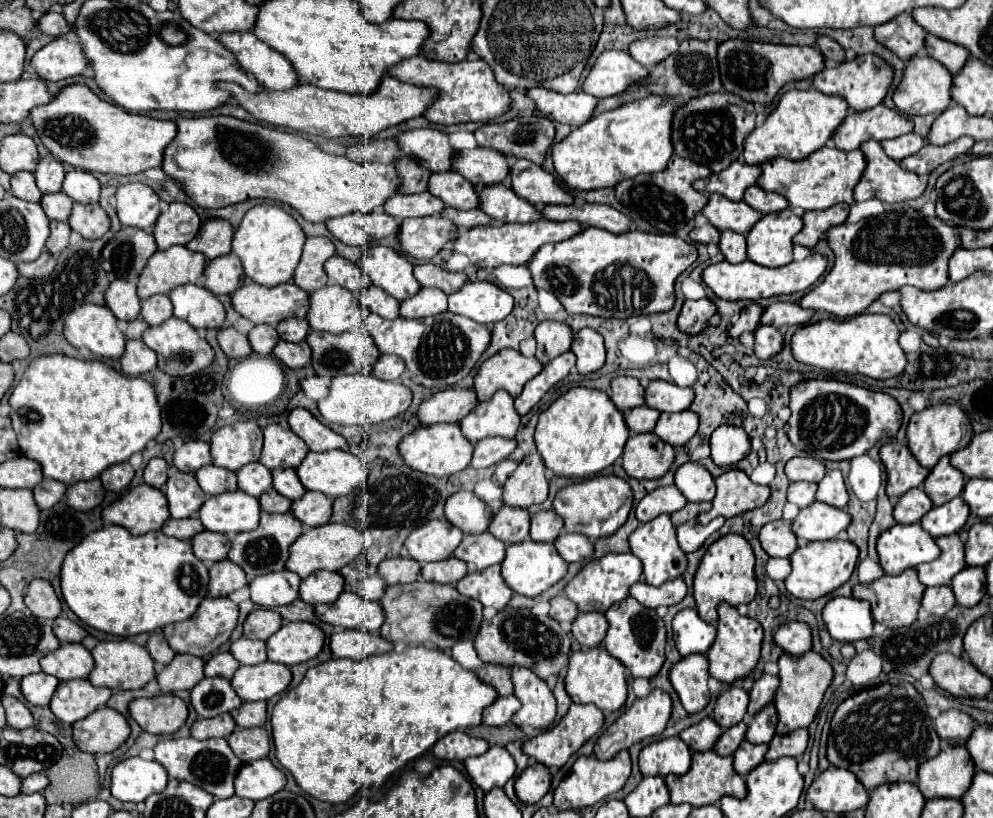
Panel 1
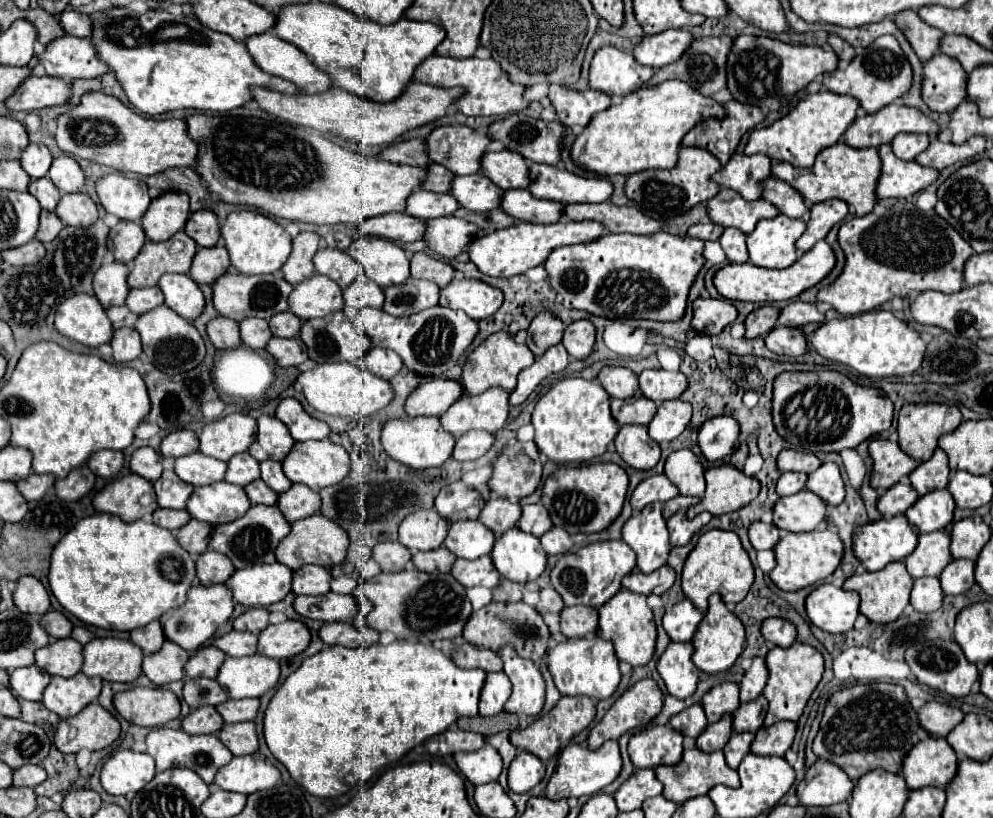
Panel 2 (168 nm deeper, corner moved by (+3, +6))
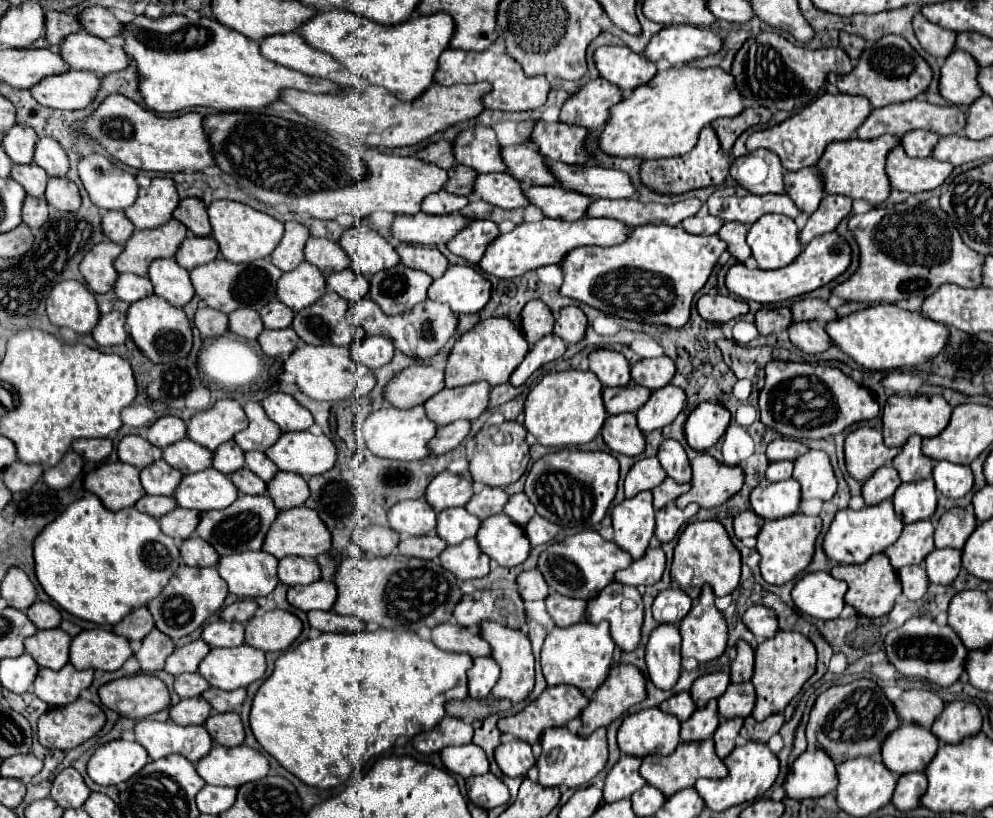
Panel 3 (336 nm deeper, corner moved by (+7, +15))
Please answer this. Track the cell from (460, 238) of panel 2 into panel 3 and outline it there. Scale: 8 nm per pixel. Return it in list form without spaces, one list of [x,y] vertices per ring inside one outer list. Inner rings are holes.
[[[480,219],[470,223],[470,227],[466,227],[462,233],[458,233],[454,237],[454,241],[450,241],[450,245],[446,245],[454,255],[464,257],[468,263],[478,265],[478,261],[484,257],[486,247],[494,241],[494,237],[500,235],[500,229],[494,221],[488,219]]]

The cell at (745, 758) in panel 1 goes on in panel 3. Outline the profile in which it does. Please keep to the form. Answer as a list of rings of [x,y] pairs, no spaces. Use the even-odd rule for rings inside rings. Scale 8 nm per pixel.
[[[734,717],[734,719],[726,719],[718,725],[718,729],[714,733],[714,743],[716,743],[716,755],[720,759],[728,757],[730,751],[734,749],[734,741],[738,737],[738,731],[740,731],[742,723],[744,723],[742,717]]]

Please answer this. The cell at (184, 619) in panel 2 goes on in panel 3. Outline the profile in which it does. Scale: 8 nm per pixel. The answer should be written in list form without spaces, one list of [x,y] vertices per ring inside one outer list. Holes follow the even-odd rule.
[[[180,565],[166,589],[162,589],[160,595],[156,595],[146,607],[154,617],[154,625],[166,633],[168,637],[184,637],[190,635],[194,629],[198,629],[212,613],[216,613],[228,593],[226,581],[220,577],[216,567],[188,567]]]

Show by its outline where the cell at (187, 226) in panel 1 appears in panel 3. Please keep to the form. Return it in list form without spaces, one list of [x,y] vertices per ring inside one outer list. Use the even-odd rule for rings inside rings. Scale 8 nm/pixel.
[[[154,177],[148,187],[138,191],[134,205],[124,213],[134,223],[136,229],[154,229],[172,219],[172,211],[178,207],[180,199],[170,177]]]

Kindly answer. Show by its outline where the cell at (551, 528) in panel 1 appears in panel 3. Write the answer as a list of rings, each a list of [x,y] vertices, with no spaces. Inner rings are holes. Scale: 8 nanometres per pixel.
[[[514,493],[514,495],[508,497],[508,503],[504,507],[504,513],[514,523],[518,523],[520,527],[524,527],[526,521],[530,521],[530,517],[536,515],[536,509],[534,509],[534,505],[528,501],[528,497],[524,493]]]

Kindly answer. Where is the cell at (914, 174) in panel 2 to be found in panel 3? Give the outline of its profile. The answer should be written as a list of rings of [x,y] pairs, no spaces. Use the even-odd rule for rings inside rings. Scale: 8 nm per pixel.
[[[902,147],[894,149],[886,161],[886,171],[892,189],[906,193],[922,193],[940,187],[954,171],[952,163],[938,161],[934,157],[912,159]]]

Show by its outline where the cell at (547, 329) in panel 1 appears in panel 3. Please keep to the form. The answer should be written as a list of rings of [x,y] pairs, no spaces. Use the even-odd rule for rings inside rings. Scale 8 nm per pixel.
[[[538,299],[530,301],[524,305],[522,313],[522,331],[524,331],[524,337],[530,345],[534,345],[536,341],[540,341],[544,335],[552,333],[552,327],[554,327],[554,317],[552,317],[552,311],[546,309],[546,305]]]

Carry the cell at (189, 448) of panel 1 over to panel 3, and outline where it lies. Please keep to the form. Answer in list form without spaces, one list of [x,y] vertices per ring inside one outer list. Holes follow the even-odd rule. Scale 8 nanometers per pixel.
[[[164,415],[160,419],[156,419],[150,427],[148,427],[148,435],[146,439],[156,445],[156,447],[168,447],[180,439],[186,437],[186,423],[180,417],[174,415]]]

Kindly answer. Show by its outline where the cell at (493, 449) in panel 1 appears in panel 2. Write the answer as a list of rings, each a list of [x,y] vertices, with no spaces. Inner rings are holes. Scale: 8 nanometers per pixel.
[[[470,430],[456,440],[452,458],[460,460],[460,462],[476,460],[476,458],[484,456],[492,446],[494,446],[494,434],[482,432],[482,430]]]

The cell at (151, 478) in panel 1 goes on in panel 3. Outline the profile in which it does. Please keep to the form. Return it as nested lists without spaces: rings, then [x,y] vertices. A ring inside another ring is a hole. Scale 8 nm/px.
[[[126,435],[118,443],[118,457],[122,463],[130,463],[138,469],[144,469],[146,465],[162,457],[162,449],[156,445],[150,445],[144,437]]]

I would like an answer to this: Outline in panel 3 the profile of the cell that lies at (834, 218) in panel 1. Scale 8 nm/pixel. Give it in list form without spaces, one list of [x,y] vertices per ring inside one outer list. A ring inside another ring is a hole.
[[[826,195],[814,211],[814,215],[808,217],[806,227],[800,231],[800,243],[806,247],[814,237],[836,231],[838,223],[852,213],[852,199],[842,195]]]

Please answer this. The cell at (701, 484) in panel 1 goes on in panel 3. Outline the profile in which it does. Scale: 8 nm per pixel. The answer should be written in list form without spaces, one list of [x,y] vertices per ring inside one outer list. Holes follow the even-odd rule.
[[[666,439],[658,449],[658,461],[668,477],[672,477],[678,483],[690,483],[692,477],[690,461],[684,453],[684,447],[678,441]]]

